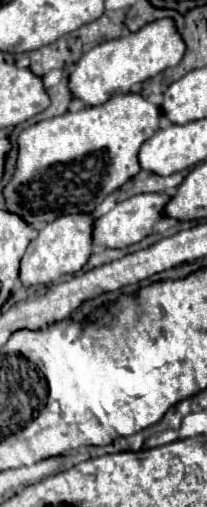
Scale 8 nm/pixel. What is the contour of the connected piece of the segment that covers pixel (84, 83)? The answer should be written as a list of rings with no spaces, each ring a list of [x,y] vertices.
[[[155,20],[135,34],[127,34],[117,40],[109,40],[85,52],[75,70],[69,74],[69,90],[73,98],[81,100],[85,106],[99,106],[115,94],[129,92],[131,86],[153,78],[167,66],[177,66],[183,58],[183,40],[175,34],[173,20]]]

